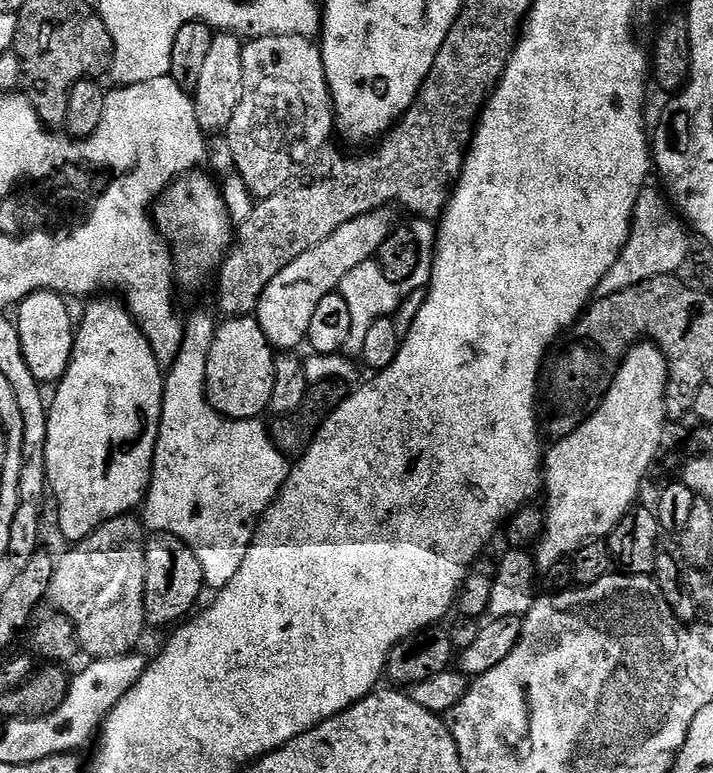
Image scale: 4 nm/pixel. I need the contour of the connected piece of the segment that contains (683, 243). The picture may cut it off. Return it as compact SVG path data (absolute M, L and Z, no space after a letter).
M641 191L636 199L623 247L610 265L608 273L596 285L594 292L597 297L618 294L644 280L652 280L655 276L672 276L683 266L684 259L688 256L685 225L681 223L677 213L670 207L669 201L659 191L658 193L648 191Z

